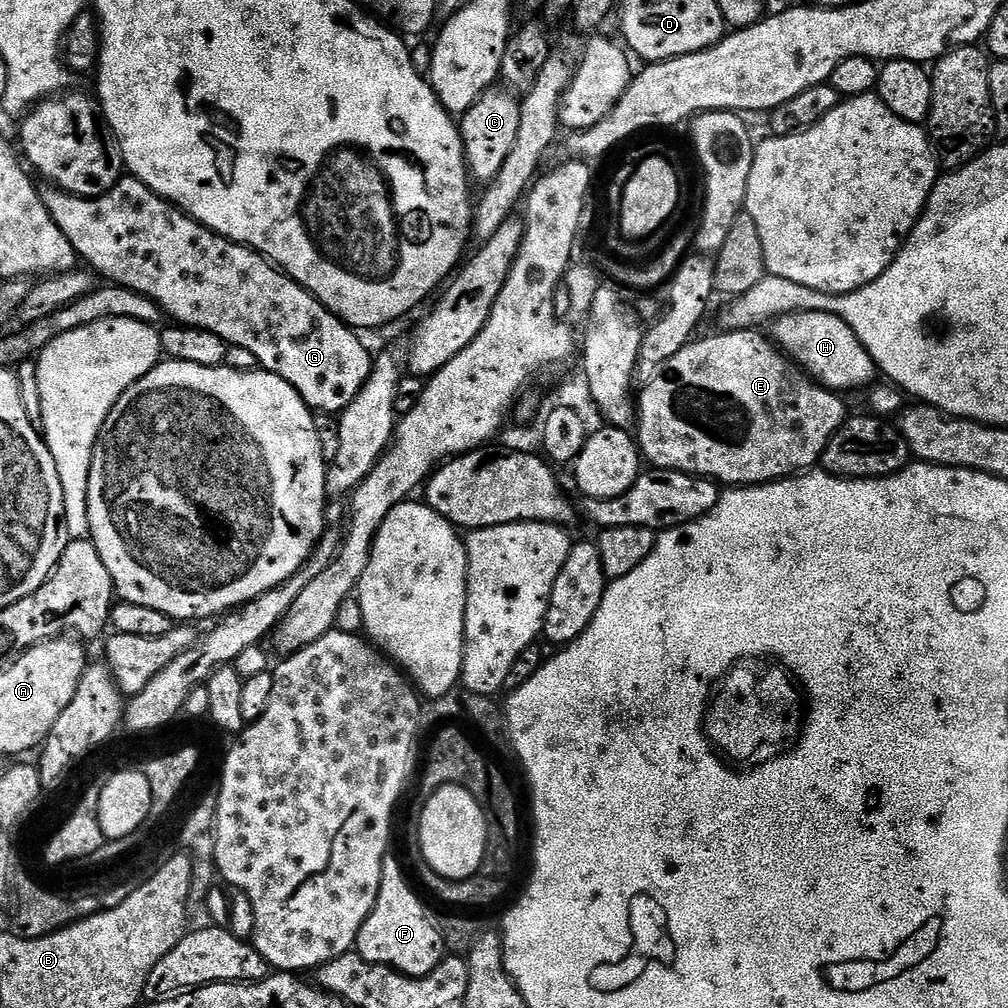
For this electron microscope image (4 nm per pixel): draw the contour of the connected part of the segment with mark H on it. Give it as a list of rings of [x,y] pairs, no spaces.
[[[833,312],[788,313],[771,321],[771,328],[771,339],[813,380],[826,388],[845,394],[851,388],[867,389],[877,379],[878,369],[866,346],[858,342],[858,334]]]

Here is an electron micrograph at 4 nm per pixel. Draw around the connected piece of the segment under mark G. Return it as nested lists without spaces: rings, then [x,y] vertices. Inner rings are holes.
[[[121,175],[118,183],[101,196],[91,198],[73,196],[71,192],[63,192],[62,189],[55,186],[44,186],[40,188],[40,197],[46,206],[46,210],[50,210],[50,218],[54,218],[54,222],[58,222],[58,230],[62,230],[62,234],[66,234],[66,238],[70,238],[70,246],[74,246],[77,257],[91,271],[95,272],[97,277],[123,288],[134,290],[138,294],[146,294],[146,298],[158,302],[158,306],[164,311],[165,317],[177,325],[185,328],[210,330],[214,334],[218,334],[218,338],[222,338],[230,346],[242,346],[245,350],[250,350],[250,354],[254,354],[254,358],[258,358],[260,368],[263,371],[278,374],[278,378],[290,382],[290,386],[294,386],[296,393],[308,403],[309,408],[317,413],[339,414],[343,412],[346,406],[350,406],[350,402],[354,402],[354,398],[358,394],[358,390],[362,390],[366,378],[370,378],[374,359],[373,353],[371,351],[368,353],[367,346],[356,337],[359,335],[339,316],[335,316],[326,305],[321,304],[315,296],[311,296],[301,284],[294,282],[284,272],[281,272],[268,257],[260,255],[245,244],[235,244],[232,240],[227,240],[225,236],[219,236],[218,233],[210,231],[208,227],[199,224],[193,216],[187,216],[182,209],[171,204],[169,200],[163,200],[158,194],[154,194],[154,190],[150,190],[150,186],[143,184],[137,176]]]

